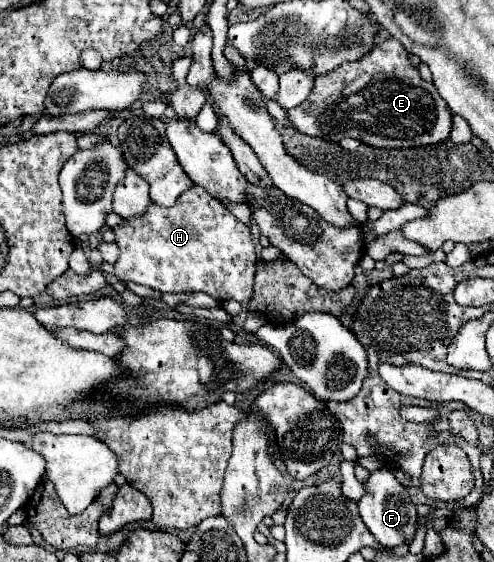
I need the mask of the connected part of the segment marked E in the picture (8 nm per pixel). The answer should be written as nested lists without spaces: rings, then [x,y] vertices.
[[[394,38],[384,40],[378,44],[368,56],[358,62],[348,62],[330,72],[328,76],[318,76],[314,82],[314,90],[310,92],[308,100],[300,106],[288,110],[288,118],[292,126],[308,136],[318,136],[324,140],[340,142],[342,138],[350,136],[360,140],[362,144],[374,148],[418,148],[446,142],[450,136],[452,126],[452,112],[448,104],[438,94],[436,86],[424,82],[418,74],[418,68],[410,64],[410,54],[404,46],[400,46]]]

